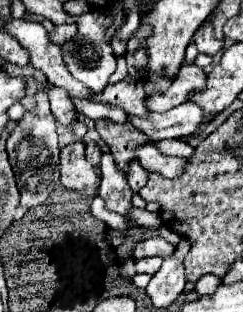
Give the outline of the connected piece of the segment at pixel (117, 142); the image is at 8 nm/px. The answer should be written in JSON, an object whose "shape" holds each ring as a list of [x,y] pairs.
{"shape":[[[97,120],[95,128],[101,134],[101,138],[107,142],[107,146],[111,148],[111,154],[115,158],[117,168],[123,174],[127,174],[129,164],[133,160],[137,160],[133,150],[137,146],[147,144],[149,138],[143,132],[139,132],[137,128],[131,128],[129,124],[117,124],[113,120]]]}

